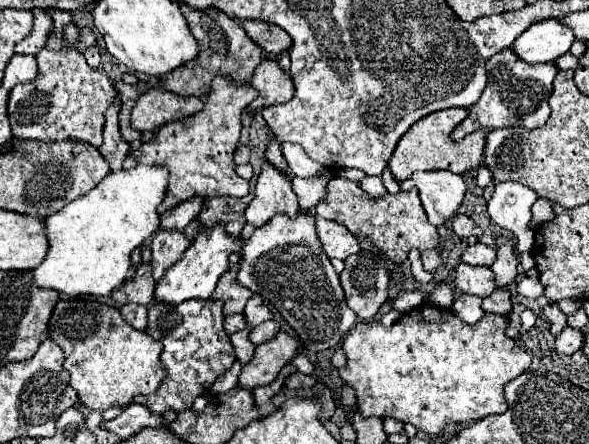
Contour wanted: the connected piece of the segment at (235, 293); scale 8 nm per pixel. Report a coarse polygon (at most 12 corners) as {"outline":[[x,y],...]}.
{"outline":[[227,270],[211,300],[223,302],[223,314],[241,314],[253,296]]}

